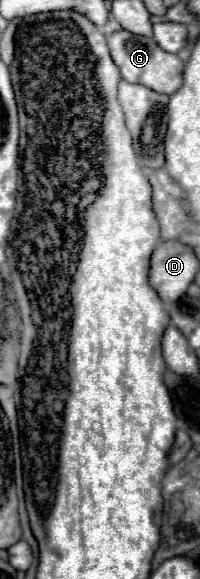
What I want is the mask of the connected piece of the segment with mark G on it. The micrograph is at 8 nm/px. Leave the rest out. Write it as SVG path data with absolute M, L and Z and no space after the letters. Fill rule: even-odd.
M127 30L115 32L109 36L109 50L113 62L119 66L123 80L141 84L145 88L151 88L159 94L173 94L181 86L181 72L183 72L183 60L177 54L165 52L157 42L145 36L135 36Z

